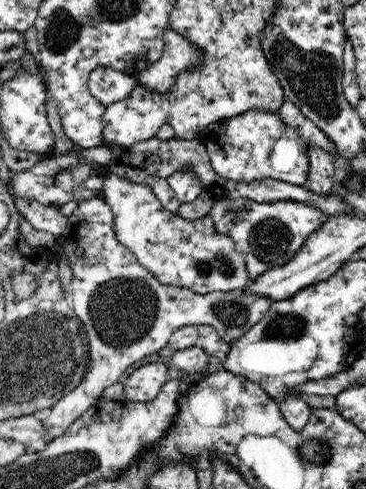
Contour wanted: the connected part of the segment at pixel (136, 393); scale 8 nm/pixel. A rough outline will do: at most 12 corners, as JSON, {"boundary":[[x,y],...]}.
{"boundary":[[148,363],[125,382],[126,402],[154,401],[167,364]]}

